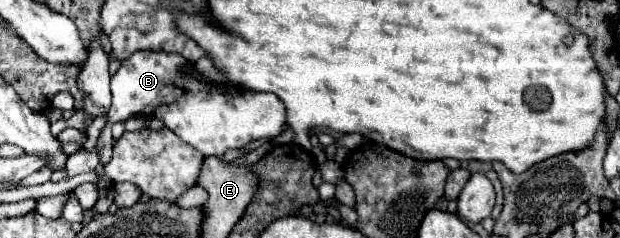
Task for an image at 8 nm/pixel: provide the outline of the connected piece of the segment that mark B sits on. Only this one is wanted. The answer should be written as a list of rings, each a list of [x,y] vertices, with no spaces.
[[[136,51],[122,61],[118,73],[112,77],[112,107],[108,111],[110,123],[126,121],[134,115],[148,115],[162,119],[182,141],[196,147],[204,157],[222,155],[228,149],[240,149],[250,141],[274,139],[286,127],[286,109],[274,93],[256,93],[234,87],[234,101],[222,85],[210,85],[182,73],[188,61],[174,53]]]

